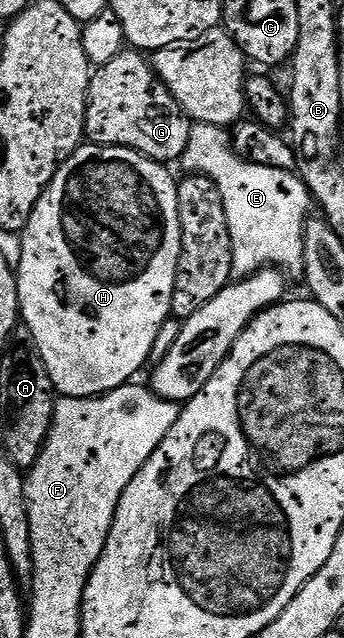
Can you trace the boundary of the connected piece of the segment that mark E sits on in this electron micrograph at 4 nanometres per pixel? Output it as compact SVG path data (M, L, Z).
M197 122L192 123L190 141L184 150L182 166L185 167L185 172L206 175L216 183L222 205L226 209L226 221L230 225L230 241L234 249L233 276L247 277L265 269L279 269L289 276L299 276L303 272L304 227L309 221L308 210L313 210L314 200L308 186L300 180L296 171L270 169L266 165L247 163L231 146L226 145L225 128Z

